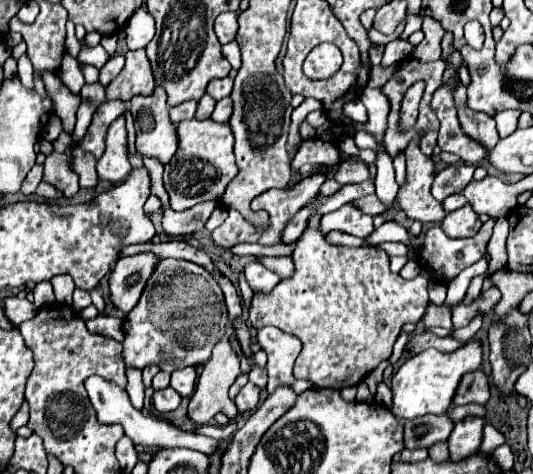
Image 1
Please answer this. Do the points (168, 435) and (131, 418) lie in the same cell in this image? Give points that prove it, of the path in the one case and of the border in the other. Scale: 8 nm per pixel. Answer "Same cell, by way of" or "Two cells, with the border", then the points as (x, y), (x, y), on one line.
Same cell, by way of (150, 431)

